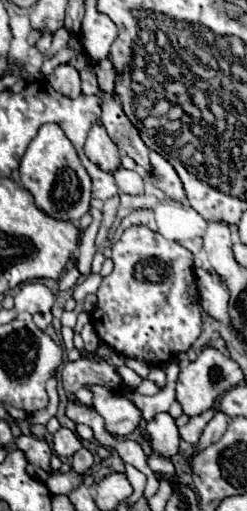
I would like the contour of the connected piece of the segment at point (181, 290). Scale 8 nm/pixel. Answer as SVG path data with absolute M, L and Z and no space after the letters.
M129 226L123 236L113 244L113 272L103 278L97 290L97 310L93 312L93 326L97 336L127 358L145 360L159 366L165 360L187 352L201 334L199 290L193 272L193 254L177 242L165 240L161 234L145 226Z

